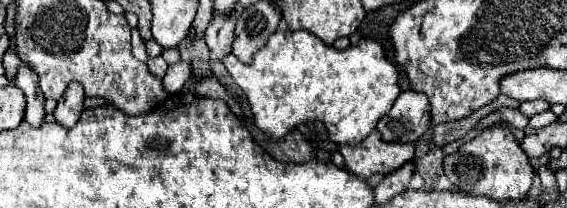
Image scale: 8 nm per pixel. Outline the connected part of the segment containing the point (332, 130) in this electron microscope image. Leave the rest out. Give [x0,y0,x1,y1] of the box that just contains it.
[222,30,400,142]

